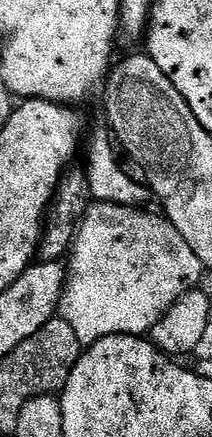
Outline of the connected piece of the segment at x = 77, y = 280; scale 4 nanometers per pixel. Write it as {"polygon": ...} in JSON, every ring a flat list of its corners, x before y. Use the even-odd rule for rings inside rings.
{"polygon":[[93,202,80,220,76,240,72,242,70,258,66,263,64,291,60,294,59,318,74,329,82,345,91,345,111,335,147,336,152,326,184,294,184,278,188,275,191,259,192,251,180,241,180,234,163,214,151,215,148,209]]}

